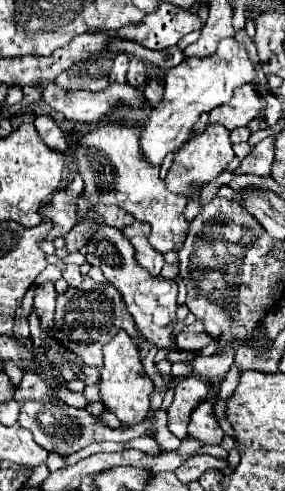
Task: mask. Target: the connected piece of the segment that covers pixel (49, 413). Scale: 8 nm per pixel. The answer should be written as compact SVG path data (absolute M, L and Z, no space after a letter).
M46 396L40 400L22 400L20 402L20 418L18 418L18 422L24 428L32 430L38 446L42 446L48 452L56 452L60 456L70 456L92 442L128 442L132 438L146 436L150 426L156 426L156 428L166 426L166 420L168 420L166 412L158 410L154 422L144 420L140 424L124 424L120 428L110 428L110 426L104 426L104 422L100 418L92 416L88 410L72 408L72 406L64 404L62 400L58 400L56 396Z

